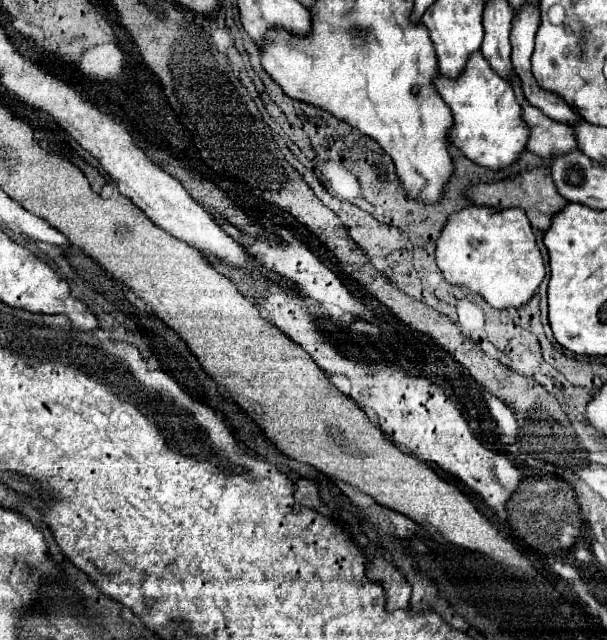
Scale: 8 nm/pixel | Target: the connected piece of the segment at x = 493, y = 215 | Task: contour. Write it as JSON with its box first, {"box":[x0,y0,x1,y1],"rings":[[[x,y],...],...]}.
{"box":[436,206,546,310],"rings":[[[470,206],[454,212],[436,242],[436,262],[452,286],[482,296],[496,310],[524,306],[546,274],[534,230],[520,208],[494,212],[488,206]]]}

